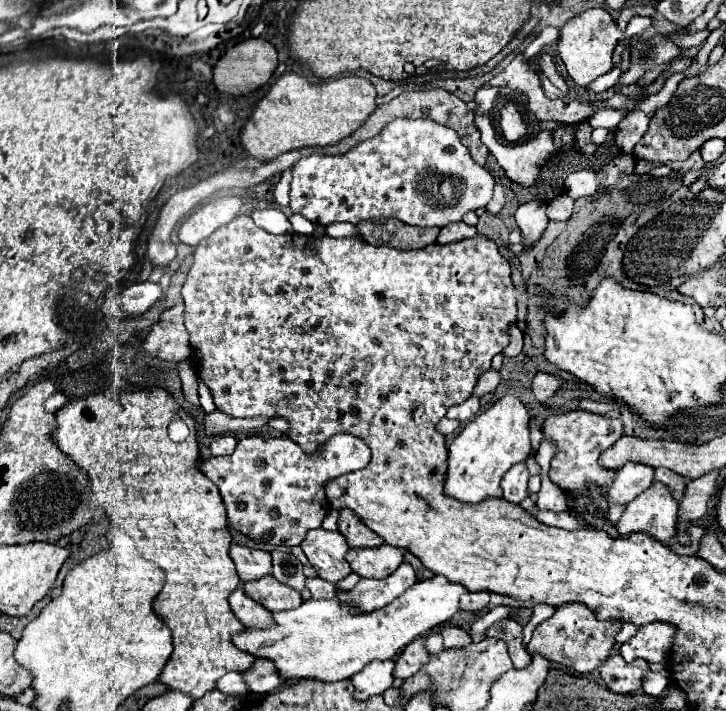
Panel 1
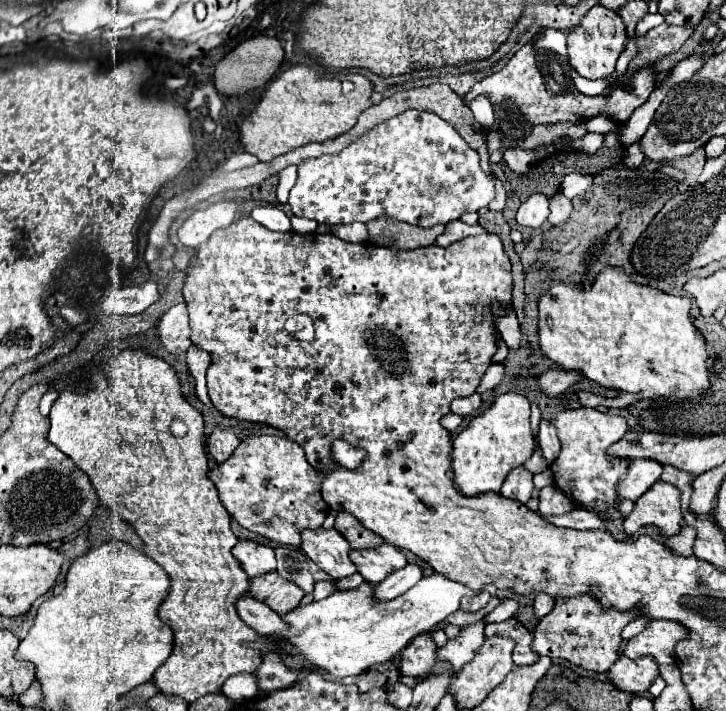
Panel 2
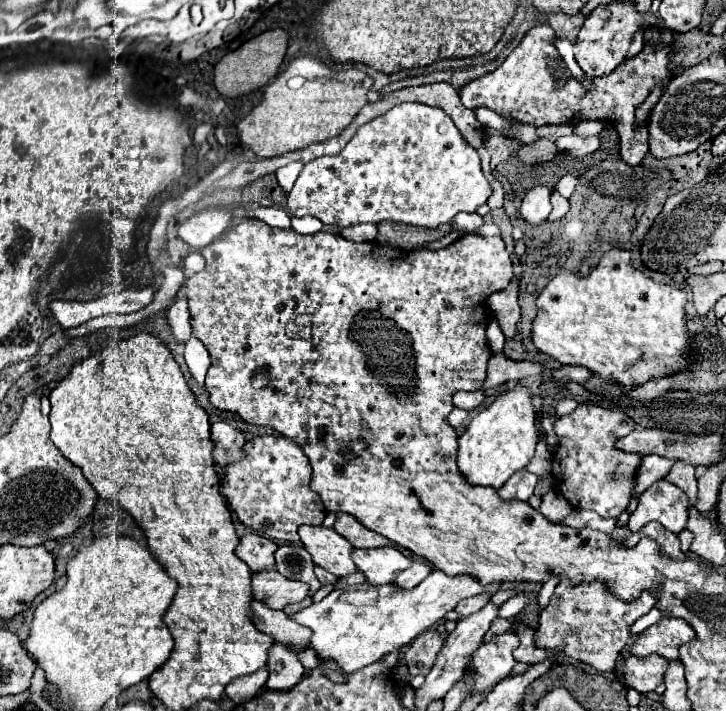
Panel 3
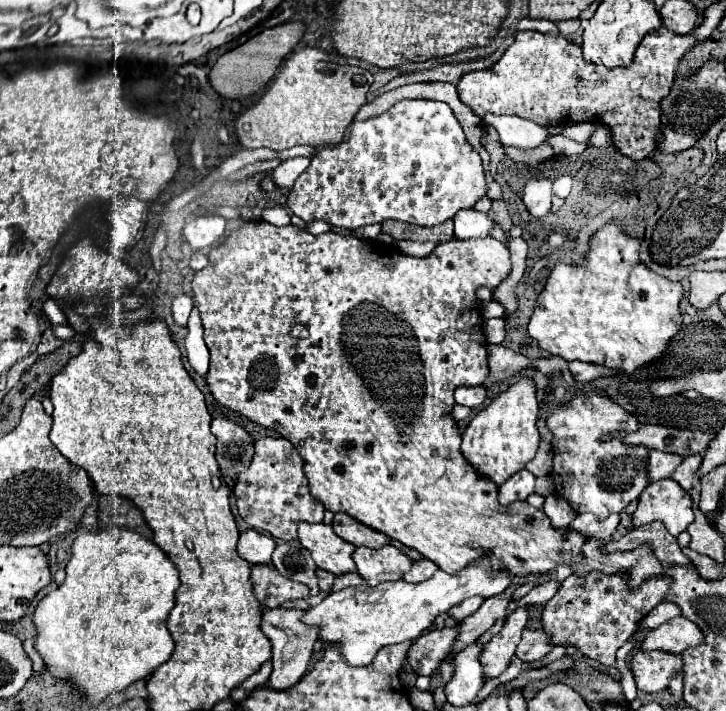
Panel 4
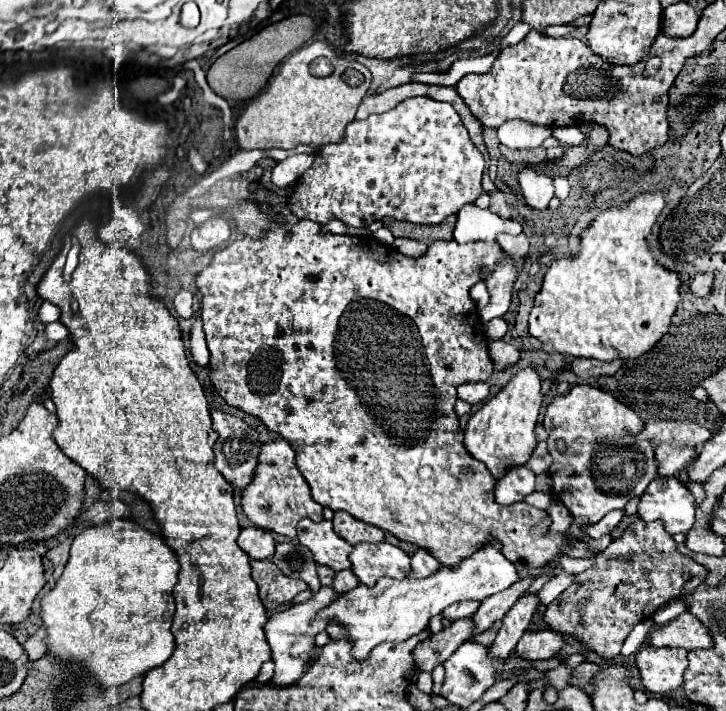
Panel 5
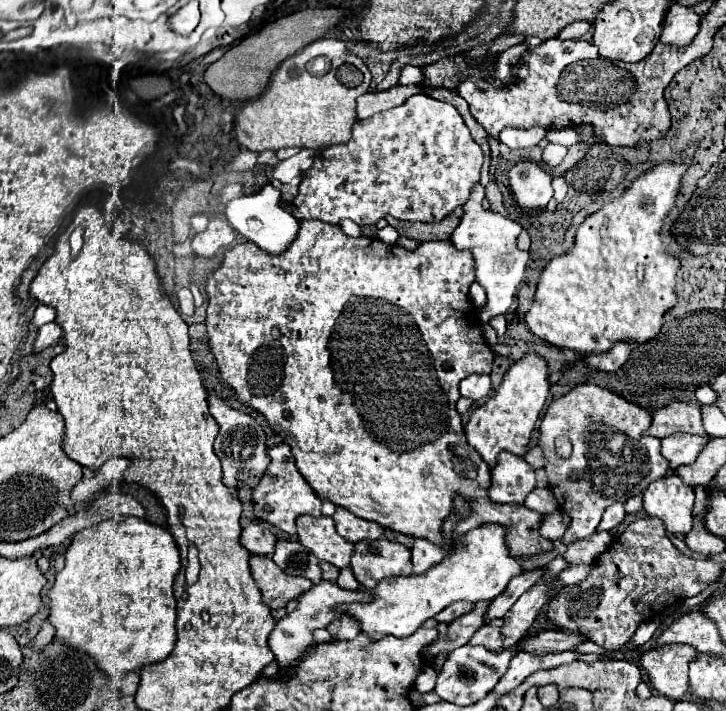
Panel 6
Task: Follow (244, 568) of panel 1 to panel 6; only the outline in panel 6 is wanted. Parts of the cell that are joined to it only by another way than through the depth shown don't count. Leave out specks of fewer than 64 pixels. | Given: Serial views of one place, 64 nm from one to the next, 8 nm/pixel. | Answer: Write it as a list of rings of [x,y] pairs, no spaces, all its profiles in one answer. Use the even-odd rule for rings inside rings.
[[[250,522],[248,526],[242,528],[240,544],[250,552],[258,556],[272,556],[274,554],[274,544],[276,536],[270,532],[270,528],[262,522]]]

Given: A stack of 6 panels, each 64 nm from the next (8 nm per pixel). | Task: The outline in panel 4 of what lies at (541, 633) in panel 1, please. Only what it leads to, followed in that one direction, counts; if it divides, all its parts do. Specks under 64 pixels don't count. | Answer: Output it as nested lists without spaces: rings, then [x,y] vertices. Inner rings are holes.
[[[588,574],[586,578],[568,576],[554,598],[544,606],[542,624],[550,642],[556,646],[574,646],[584,656],[600,662],[602,666],[614,666],[616,650],[636,632],[638,622],[664,600],[670,586],[670,578],[650,578],[634,592],[626,588],[626,574]]]

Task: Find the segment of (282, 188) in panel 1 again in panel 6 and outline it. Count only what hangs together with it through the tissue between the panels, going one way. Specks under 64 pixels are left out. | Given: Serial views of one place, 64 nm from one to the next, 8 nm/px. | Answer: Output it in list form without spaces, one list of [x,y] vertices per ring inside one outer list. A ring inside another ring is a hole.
[[[304,148],[304,150],[300,150],[296,156],[280,162],[280,164],[274,168],[274,174],[272,174],[274,180],[286,184],[288,180],[292,180],[292,178],[296,178],[296,176],[302,176],[302,174],[312,166],[314,154],[316,154],[314,150],[306,150],[306,148]]]

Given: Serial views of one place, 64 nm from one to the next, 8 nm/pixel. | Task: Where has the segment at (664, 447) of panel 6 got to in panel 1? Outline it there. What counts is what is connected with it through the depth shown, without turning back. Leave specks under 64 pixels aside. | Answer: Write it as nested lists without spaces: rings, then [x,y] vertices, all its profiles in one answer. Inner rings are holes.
[[[634,462],[624,464],[608,490],[604,490],[604,498],[610,504],[628,504],[636,494],[646,490],[652,484],[654,470],[650,466],[640,466]]]

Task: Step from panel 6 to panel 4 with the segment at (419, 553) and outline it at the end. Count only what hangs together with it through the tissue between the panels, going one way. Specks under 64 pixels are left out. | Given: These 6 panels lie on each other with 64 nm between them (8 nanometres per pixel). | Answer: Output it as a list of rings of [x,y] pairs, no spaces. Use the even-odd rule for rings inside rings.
[[[422,558],[422,560],[418,560],[418,562],[412,564],[412,568],[402,576],[402,580],[404,580],[404,582],[412,582],[412,584],[416,584],[416,582],[422,582],[422,580],[430,578],[436,570],[438,570],[438,568],[436,568],[434,562]]]

